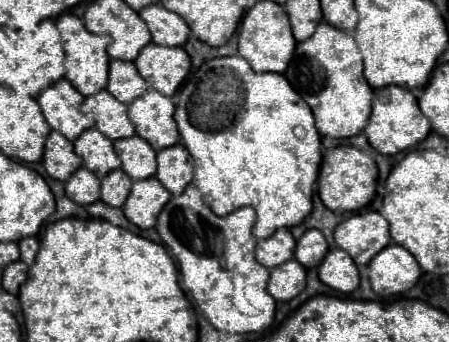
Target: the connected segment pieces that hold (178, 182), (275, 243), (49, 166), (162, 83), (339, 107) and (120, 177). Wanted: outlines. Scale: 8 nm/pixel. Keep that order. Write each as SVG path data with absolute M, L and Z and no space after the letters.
M174 143L172 147L164 147L164 151L158 151L156 177L172 195L178 195L192 181L192 175L194 163L182 143Z
M282 227L280 231L276 231L274 235L270 235L268 239L260 239L258 247L256 247L256 259L272 269L284 261L288 261L294 256L294 237L290 235L290 231L286 227Z
M50 131L44 143L44 167L46 171L60 181L66 181L78 167L82 159L74 153L74 145L70 139L64 139L58 131Z
M148 43L134 63L148 87L162 95L172 95L188 75L190 55L182 47L160 47L156 43Z
M320 21L320 27L296 45L284 75L312 109L316 129L322 135L344 139L362 133L371 114L374 90L364 79L362 69L362 55L356 47L354 35Z
M120 169L108 171L108 175L102 177L102 201L112 207L120 207L128 195L130 187L132 187L132 179L128 179L128 175L124 175L124 171L120 171Z

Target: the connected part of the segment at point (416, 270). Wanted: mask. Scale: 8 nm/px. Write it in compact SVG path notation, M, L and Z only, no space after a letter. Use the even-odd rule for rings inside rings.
M390 243L374 255L364 273L370 277L372 289L376 293L396 295L412 289L422 273L422 267L408 249Z

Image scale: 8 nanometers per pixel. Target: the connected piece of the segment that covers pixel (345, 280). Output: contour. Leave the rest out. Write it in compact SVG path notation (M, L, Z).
M330 249L318 269L320 279L342 293L352 293L360 283L360 267L344 249Z

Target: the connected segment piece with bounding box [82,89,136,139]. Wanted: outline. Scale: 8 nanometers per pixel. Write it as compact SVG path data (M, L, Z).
M106 89L96 91L96 95L88 95L82 111L92 111L96 117L96 129L100 129L106 137L130 137L136 129L128 119L128 105L120 103Z

